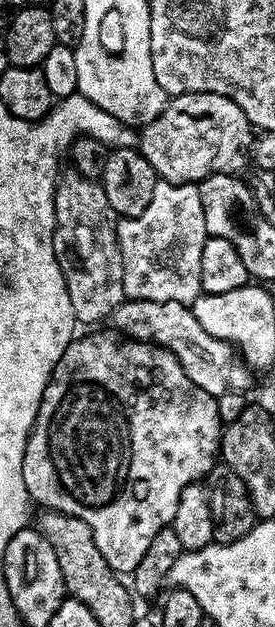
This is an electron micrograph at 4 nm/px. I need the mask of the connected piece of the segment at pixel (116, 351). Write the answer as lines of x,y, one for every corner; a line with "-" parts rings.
116,330
97,331
94,335
74,338
67,345
63,357
59,357
59,365
51,373
47,381
47,389
43,389
43,397
39,405
39,413
33,422
27,447
23,453
23,481
27,485
27,493
34,504
42,503
42,508
59,511
63,514
82,518
94,531
95,545
107,561
110,569
116,573
132,573
135,565
143,561
143,553
151,546
151,540
159,529
170,526
175,517
175,509
179,509
179,497
187,485
204,480
209,470
215,466
221,450
221,433
223,418
217,408
218,400
207,389
199,389
187,373
183,373
183,365
165,347
151,343
142,343
140,339
122,337

